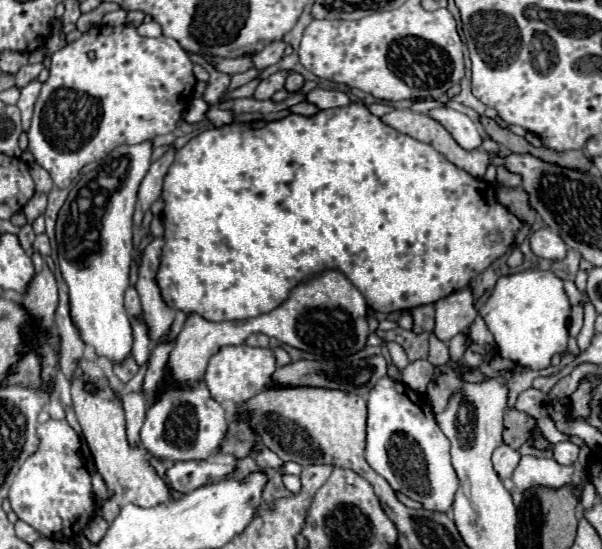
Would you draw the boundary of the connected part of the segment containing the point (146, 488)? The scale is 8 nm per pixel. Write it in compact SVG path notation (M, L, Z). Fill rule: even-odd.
M80 360L80 374L72 378L72 404L76 418L82 426L84 438L88 442L88 448L94 456L94 464L98 474L104 478L110 498L100 500L96 514L102 516L108 524L118 516L120 508L124 504L136 504L140 508L154 508L158 504L168 504L172 500L170 488L166 482L152 470L148 462L148 452L144 448L130 448L126 440L126 422L124 422L124 410L118 400L112 398L112 392L108 388L108 380L104 372L96 366L96 362ZM84 380L92 380L100 390L98 394L88 394L84 390Z

